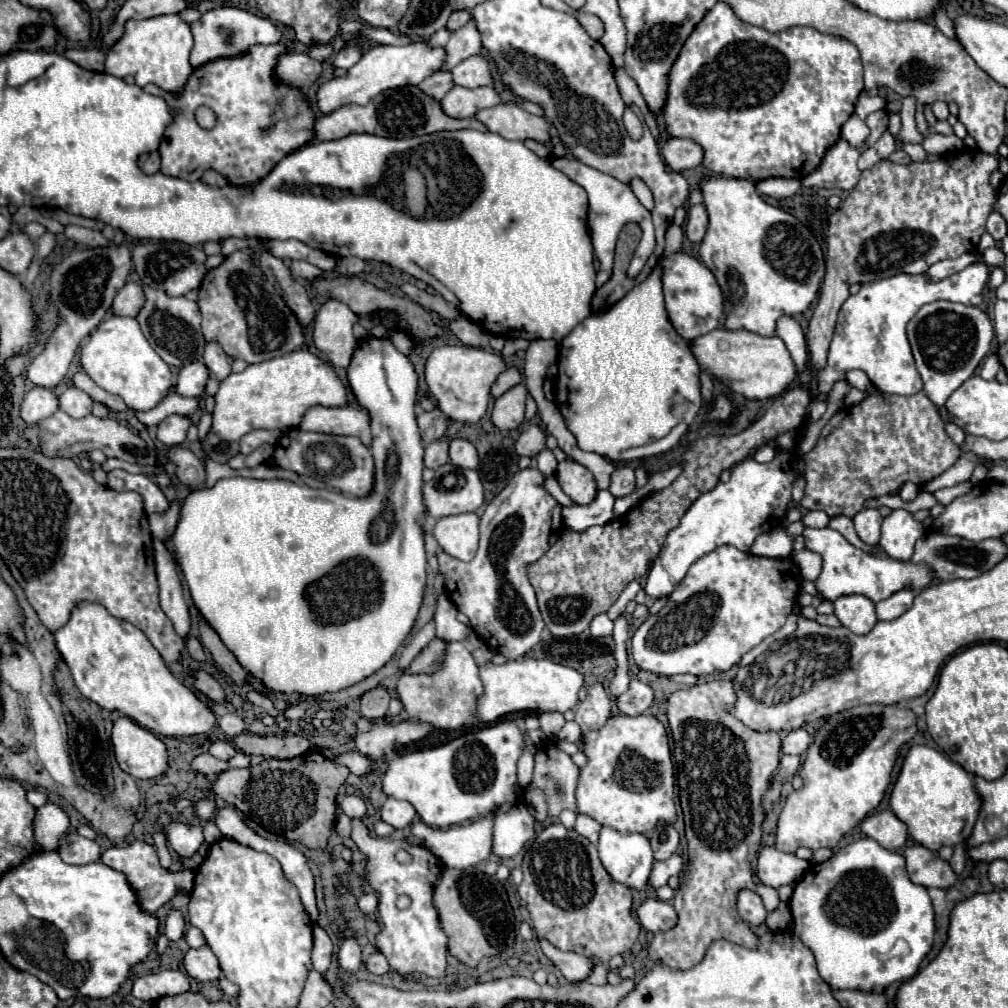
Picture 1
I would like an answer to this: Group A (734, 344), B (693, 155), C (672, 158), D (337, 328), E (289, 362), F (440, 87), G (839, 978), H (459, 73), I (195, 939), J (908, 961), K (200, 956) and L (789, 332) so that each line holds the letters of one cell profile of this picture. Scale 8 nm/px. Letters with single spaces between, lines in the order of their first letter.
A
B C
D
E
F
G J
H
I
K
L

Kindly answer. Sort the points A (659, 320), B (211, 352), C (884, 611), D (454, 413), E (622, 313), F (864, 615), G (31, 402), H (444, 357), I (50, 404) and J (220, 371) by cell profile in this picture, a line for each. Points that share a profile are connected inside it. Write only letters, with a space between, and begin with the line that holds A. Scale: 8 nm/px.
A E
B J
C
D H
F
G I

